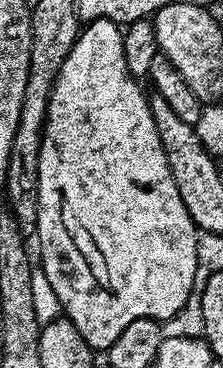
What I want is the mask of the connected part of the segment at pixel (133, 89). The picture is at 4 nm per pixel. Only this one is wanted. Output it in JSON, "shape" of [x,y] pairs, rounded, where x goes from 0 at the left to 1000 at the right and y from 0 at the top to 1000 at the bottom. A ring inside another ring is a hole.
{"shape":[[[439,52],[363,76],[332,128],[314,128],[314,149],[296,149],[296,171],[278,171],[260,193],[224,280],[206,291],[188,410],[170,421],[170,606],[157,641],[179,644],[175,717],[206,758],[224,758],[224,780],[242,780],[242,802],[260,802],[283,859],[309,861],[332,889],[350,889],[368,921],[386,921],[386,932],[422,954],[480,954],[511,932],[511,921],[547,910],[547,897],[583,889],[583,878],[601,878],[601,867],[668,861],[722,878],[753,878],[767,861],[789,861],[821,845],[825,826],[857,807],[865,815],[870,788],[888,774],[888,753],[879,764],[879,717],[897,709],[897,688],[879,679],[888,625],[852,595],[852,573],[834,573],[834,552],[816,552],[816,530],[798,530],[780,476],[762,476],[744,410],[726,410],[726,378],[709,378],[709,345],[691,345],[691,313],[664,285],[664,264],[628,245],[628,231],[632,223],[614,212],[574,207],[543,71],[475,52]]]}

